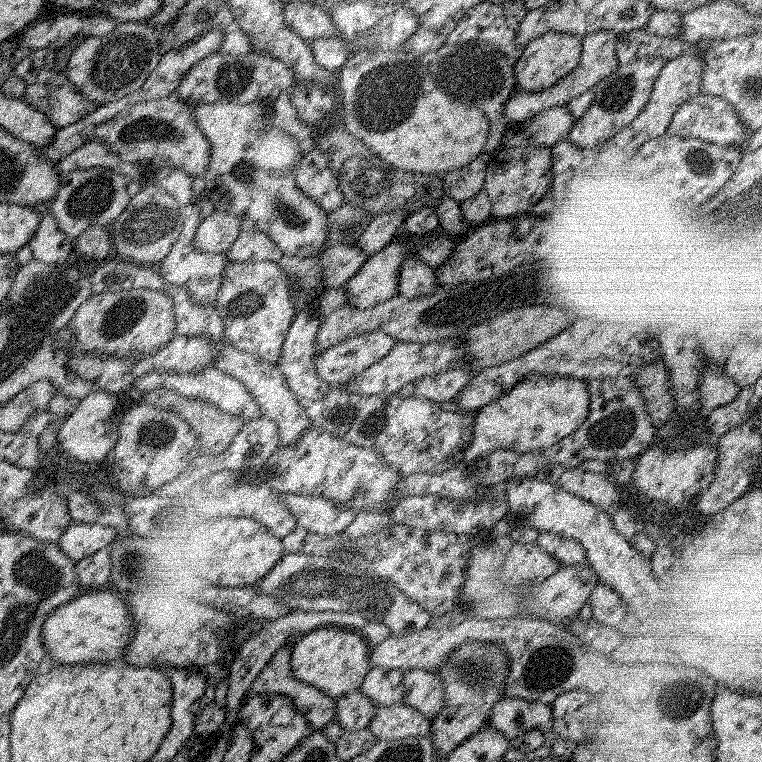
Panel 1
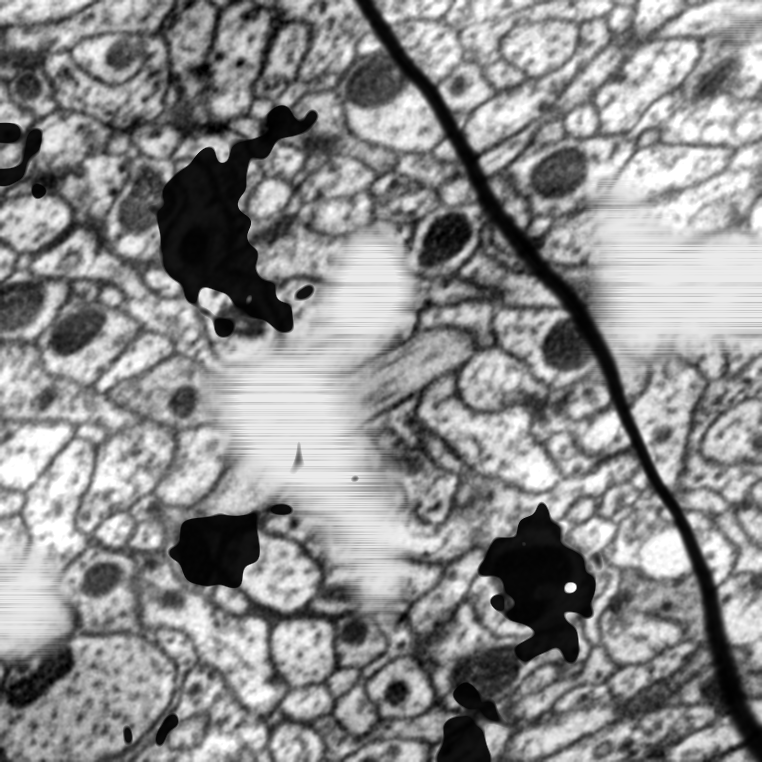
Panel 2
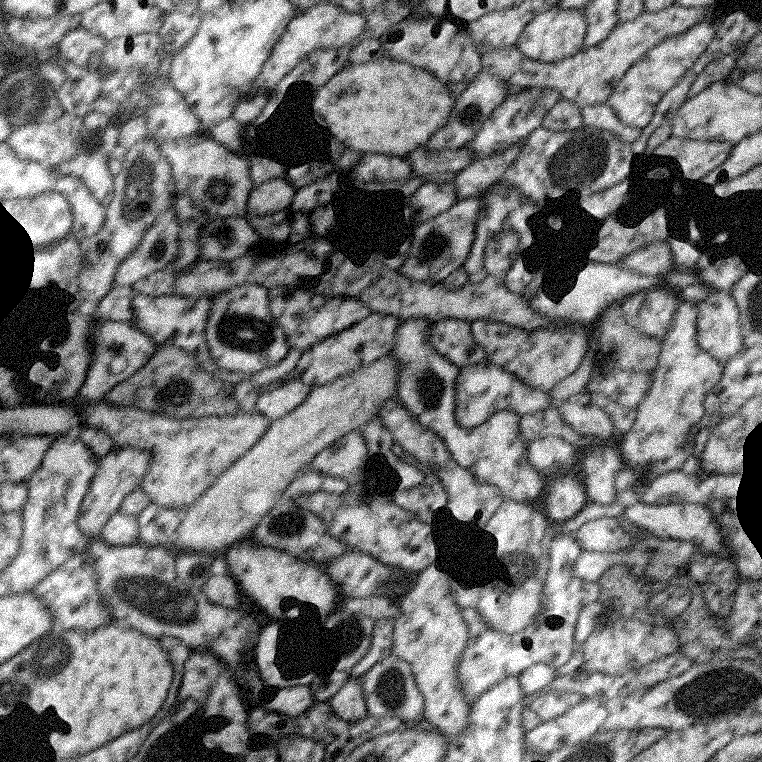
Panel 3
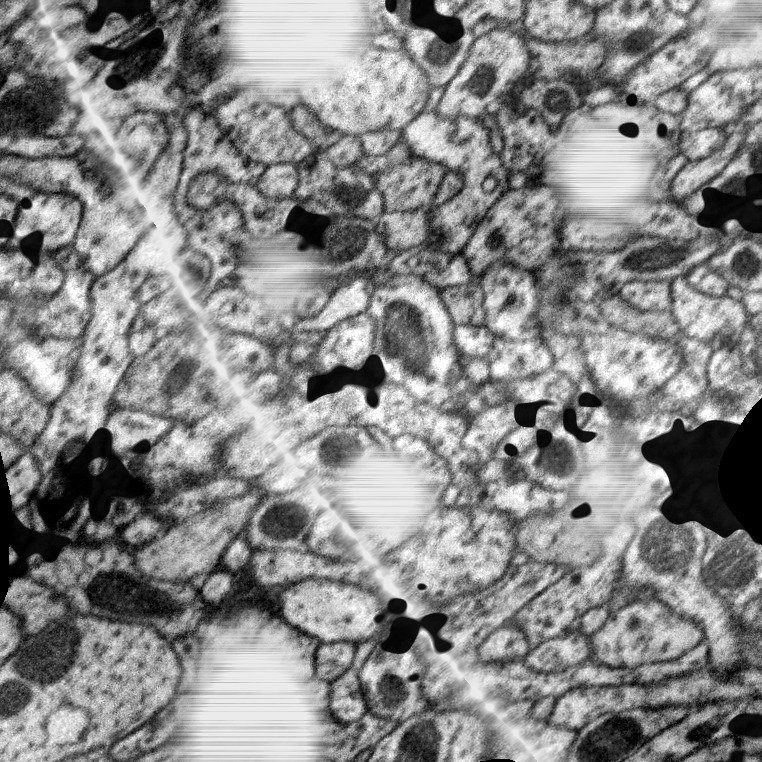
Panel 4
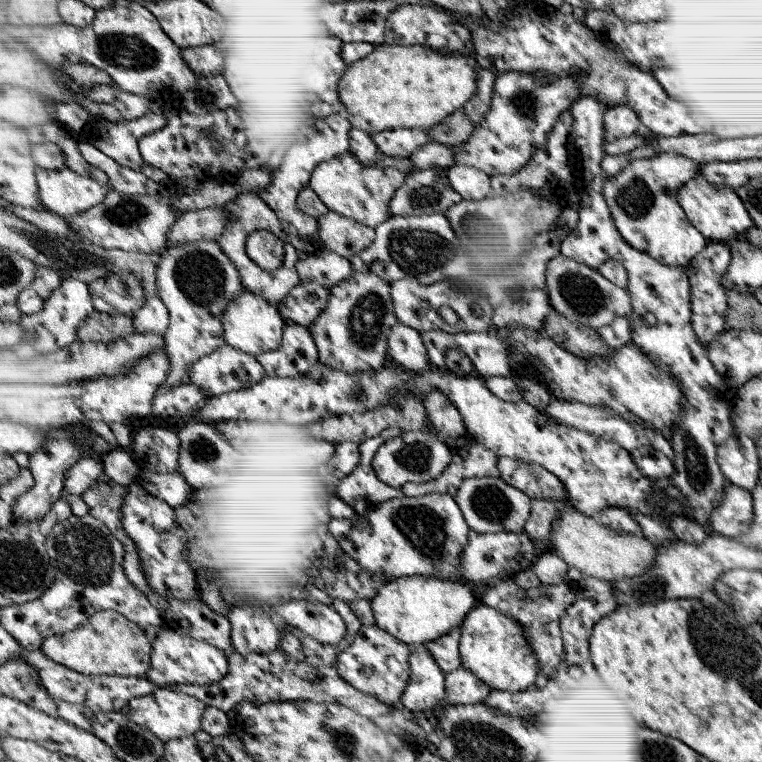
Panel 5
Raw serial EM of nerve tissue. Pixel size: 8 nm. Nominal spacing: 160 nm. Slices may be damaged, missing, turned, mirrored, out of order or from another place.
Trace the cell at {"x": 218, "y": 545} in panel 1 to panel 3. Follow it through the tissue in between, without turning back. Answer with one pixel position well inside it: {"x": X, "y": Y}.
{"x": 287, "y": 589}

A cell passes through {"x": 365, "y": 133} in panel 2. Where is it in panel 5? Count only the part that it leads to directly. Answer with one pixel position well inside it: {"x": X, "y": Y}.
{"x": 397, "y": 87}

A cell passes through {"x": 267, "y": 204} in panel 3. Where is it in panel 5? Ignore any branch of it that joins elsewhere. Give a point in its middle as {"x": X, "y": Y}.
{"x": 471, "y": 184}

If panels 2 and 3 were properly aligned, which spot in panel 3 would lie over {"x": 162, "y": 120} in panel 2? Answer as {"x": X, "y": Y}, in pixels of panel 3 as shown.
{"x": 155, "y": 124}

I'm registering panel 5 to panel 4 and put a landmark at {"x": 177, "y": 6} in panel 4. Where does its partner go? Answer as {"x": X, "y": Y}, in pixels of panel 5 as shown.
{"x": 579, "y": 14}

